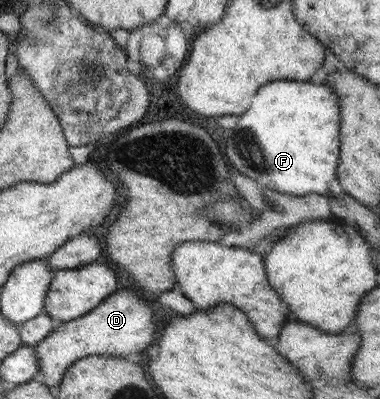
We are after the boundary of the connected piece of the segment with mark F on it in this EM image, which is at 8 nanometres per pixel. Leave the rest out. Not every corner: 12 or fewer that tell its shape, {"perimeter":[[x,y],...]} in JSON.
{"perimeter":[[279,80],[229,130],[235,170],[275,192],[330,195],[339,104]]}

